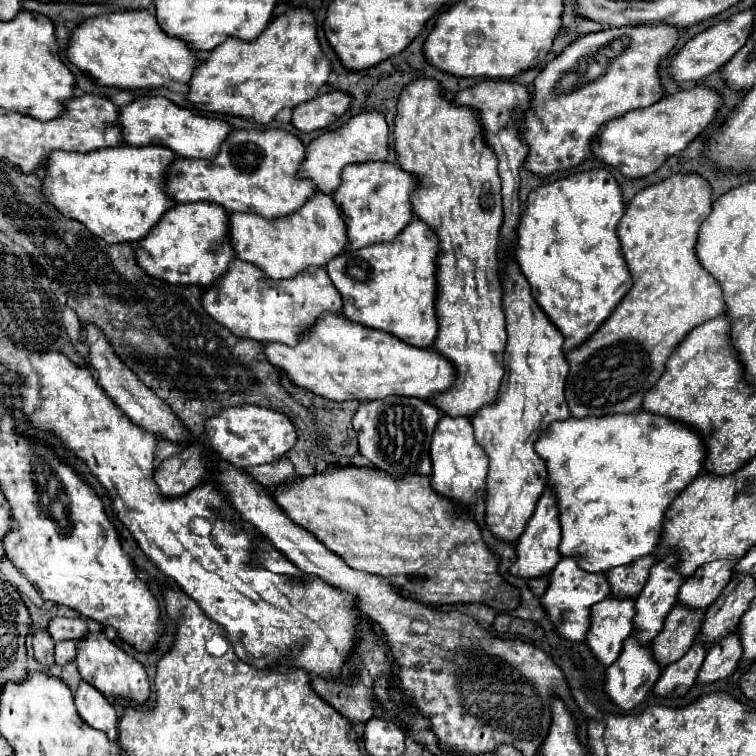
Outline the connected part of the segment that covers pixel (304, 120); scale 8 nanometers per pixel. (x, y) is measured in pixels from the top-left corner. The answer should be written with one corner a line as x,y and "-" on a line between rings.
328,91
316,99
300,103
294,107
292,123
300,131
318,131
332,125
338,117
346,113
352,103
352,95
346,91

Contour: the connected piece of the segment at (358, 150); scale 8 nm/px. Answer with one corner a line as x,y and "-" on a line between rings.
366,111
352,117
342,127
322,133
316,137
306,149
306,161
302,165
304,177
312,179
322,193
334,193
340,187
340,173
350,163
364,163
364,161
386,161
388,157
388,125
384,113
380,111

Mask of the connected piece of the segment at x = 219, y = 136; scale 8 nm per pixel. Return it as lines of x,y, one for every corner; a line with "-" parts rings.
140,97
132,105
120,109
120,121
124,121
124,131
128,133
128,145
162,145
172,149
180,157
192,159
214,159
220,153
224,139
234,131
230,123
216,117
204,117
192,109
180,107
164,97

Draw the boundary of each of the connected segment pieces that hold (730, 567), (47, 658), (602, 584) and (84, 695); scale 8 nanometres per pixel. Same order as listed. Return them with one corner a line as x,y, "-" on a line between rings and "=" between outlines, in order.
740,559
734,561
712,561
708,565
702,565
684,581
684,589
680,589
680,603
682,605
700,605
710,607
722,589
728,585
728,581
734,575
734,565
=
40,629
32,635
32,647
34,647
34,655
42,665
52,665
54,663
54,641
48,635
46,629
=
562,557
550,575
550,585
546,595
542,597
542,605
562,637
570,641
582,641
586,639
586,633
590,629
592,605
606,599
608,595
610,595
610,585
606,573
588,573
580,567
580,559
=
86,681
80,683
80,687
74,693
76,699
76,709
80,717
92,725
94,729
100,729
108,735
110,741
118,739
118,717
112,707
112,703
92,685

